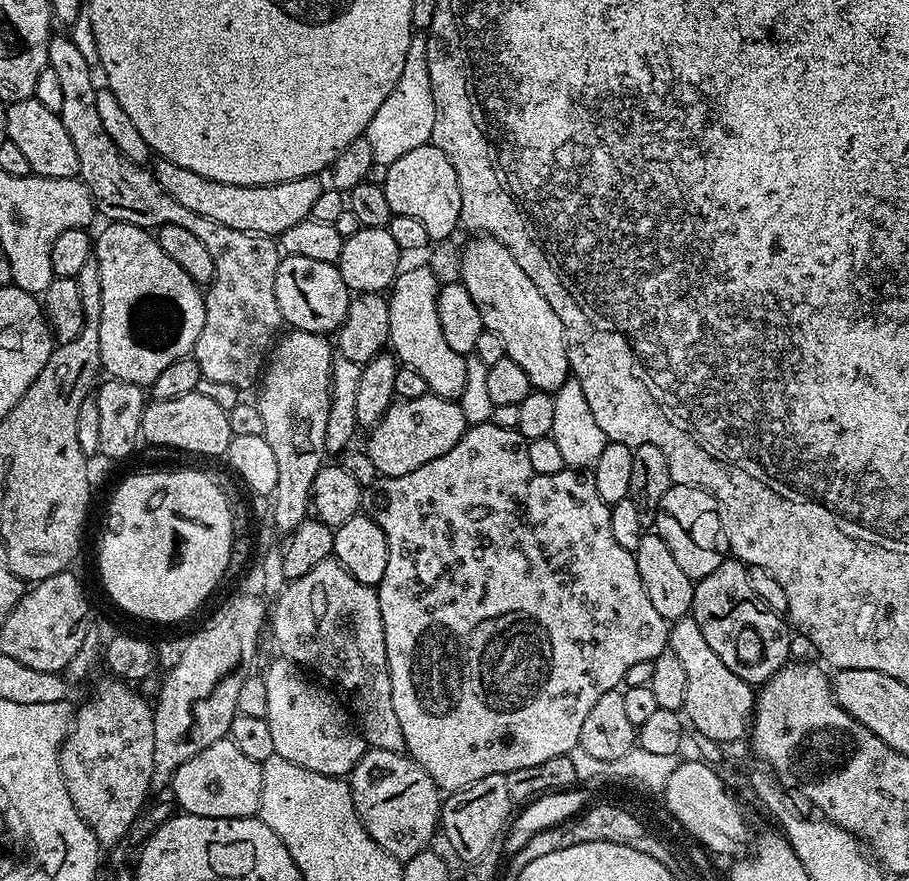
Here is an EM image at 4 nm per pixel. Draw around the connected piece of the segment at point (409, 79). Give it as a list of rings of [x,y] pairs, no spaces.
[[[416,34],[410,42],[406,62],[402,65],[402,78],[398,78],[398,86],[386,94],[386,102],[378,106],[378,114],[374,114],[368,123],[366,138],[370,142],[370,150],[374,150],[374,158],[390,165],[398,162],[402,154],[410,154],[410,150],[418,150],[418,146],[429,143],[434,130],[435,113],[434,94],[430,86],[428,41],[423,35]]]

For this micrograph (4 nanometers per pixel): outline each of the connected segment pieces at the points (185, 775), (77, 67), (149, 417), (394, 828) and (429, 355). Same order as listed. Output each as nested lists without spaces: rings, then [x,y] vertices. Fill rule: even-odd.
[[[227,738],[206,746],[190,762],[182,762],[172,776],[170,792],[176,795],[183,811],[190,816],[238,820],[252,818],[260,811],[262,798],[262,770],[254,758],[246,758],[238,746]]]
[[[53,35],[48,43],[48,67],[54,70],[62,85],[62,110],[58,115],[62,126],[66,126],[66,134],[70,134],[70,142],[74,142],[74,154],[78,154],[80,167],[78,176],[90,190],[97,213],[101,217],[104,215],[103,219],[108,222],[133,224],[149,230],[161,228],[163,224],[183,226],[202,241],[202,246],[210,250],[210,258],[214,258],[216,277],[204,292],[205,322],[194,349],[194,358],[200,367],[201,377],[210,382],[226,382],[228,386],[234,386],[238,390],[245,390],[244,388],[250,387],[252,383],[255,385],[261,379],[269,353],[282,328],[278,298],[274,294],[274,278],[278,274],[278,266],[282,259],[277,241],[273,237],[259,236],[253,232],[230,230],[230,226],[222,226],[222,222],[214,222],[210,218],[202,218],[202,214],[194,214],[194,210],[174,202],[174,198],[170,198],[170,194],[166,194],[166,190],[158,186],[155,175],[147,167],[126,159],[118,150],[118,146],[110,142],[110,137],[102,127],[96,101],[97,81],[92,81],[92,68],[88,65],[83,50],[70,37]]]
[[[198,391],[182,394],[178,398],[145,403],[140,435],[145,441],[161,444],[164,448],[220,457],[227,453],[228,444],[233,438],[228,414],[222,410],[222,406],[217,406],[211,398],[206,398]]]
[[[369,747],[363,758],[353,766],[350,773],[350,783],[352,786],[352,797],[354,798],[354,810],[362,822],[362,826],[386,850],[395,860],[405,861],[414,858],[414,854],[422,854],[429,851],[431,842],[438,836],[440,827],[440,806],[442,803],[442,790],[422,770],[422,766],[411,756],[404,752],[394,750],[382,750],[381,748]]]
[[[427,266],[407,268],[397,275],[387,297],[391,351],[403,367],[418,370],[418,374],[426,378],[426,386],[431,395],[441,396],[443,400],[459,401],[468,384],[468,364],[461,353],[450,350],[446,337],[442,335],[442,322],[438,322],[436,305],[436,279]]]

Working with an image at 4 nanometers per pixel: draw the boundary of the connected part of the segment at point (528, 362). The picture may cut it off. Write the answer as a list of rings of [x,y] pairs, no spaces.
[[[477,235],[468,245],[463,245],[459,283],[470,290],[470,298],[474,298],[478,314],[482,314],[485,329],[502,338],[504,355],[526,370],[526,378],[530,378],[533,389],[555,393],[561,388],[570,378],[564,327],[526,270],[514,262],[514,254],[494,237]]]

